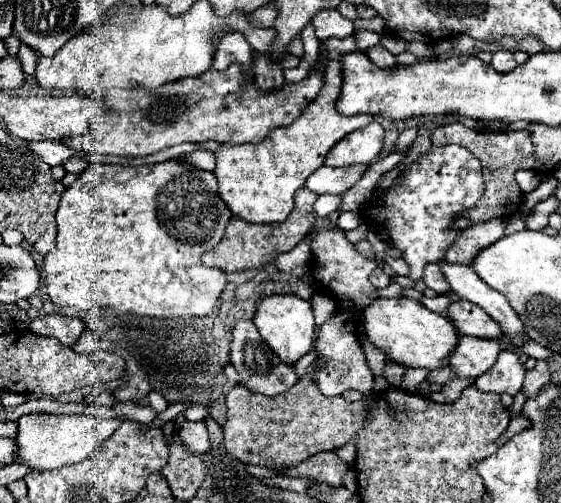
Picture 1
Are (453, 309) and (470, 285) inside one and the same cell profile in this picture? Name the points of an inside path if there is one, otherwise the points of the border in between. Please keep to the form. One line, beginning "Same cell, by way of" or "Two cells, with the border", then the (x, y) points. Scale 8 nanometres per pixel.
Two cells, with the border (462, 300), (467, 300), (472, 302), (472, 304), (476, 304), (476, 306), (480, 306), (494, 321)

